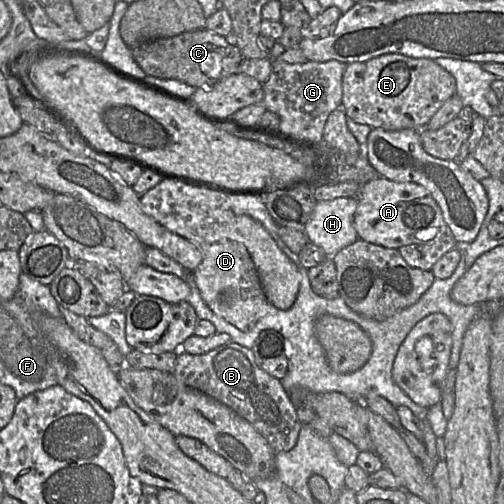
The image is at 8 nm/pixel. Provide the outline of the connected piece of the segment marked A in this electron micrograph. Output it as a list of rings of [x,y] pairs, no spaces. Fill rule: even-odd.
[[[378,176],[363,184],[356,198],[358,205],[353,222],[358,239],[398,249],[413,243],[436,241],[440,236],[449,233],[438,204],[419,184],[396,182]]]

